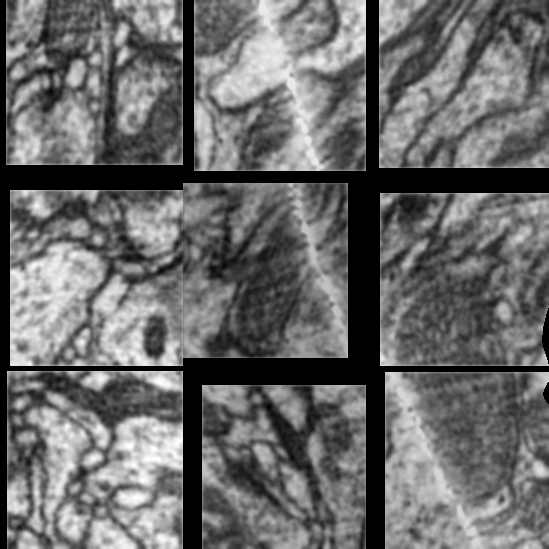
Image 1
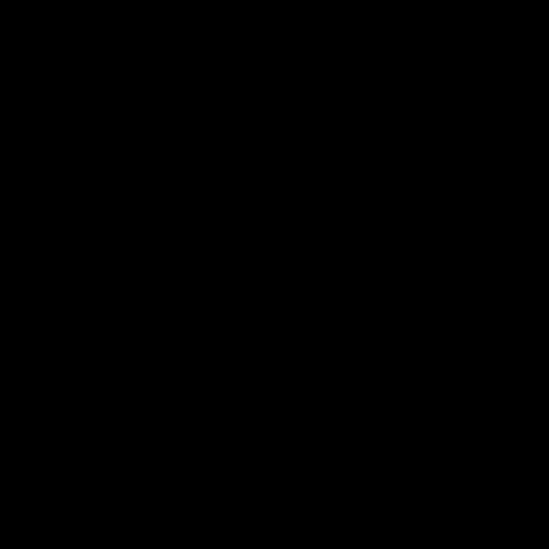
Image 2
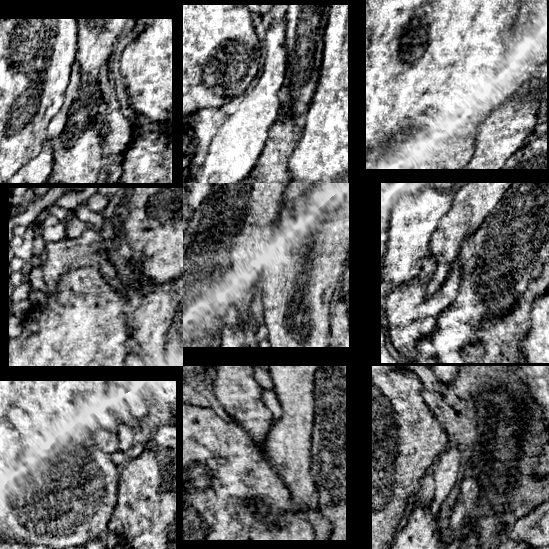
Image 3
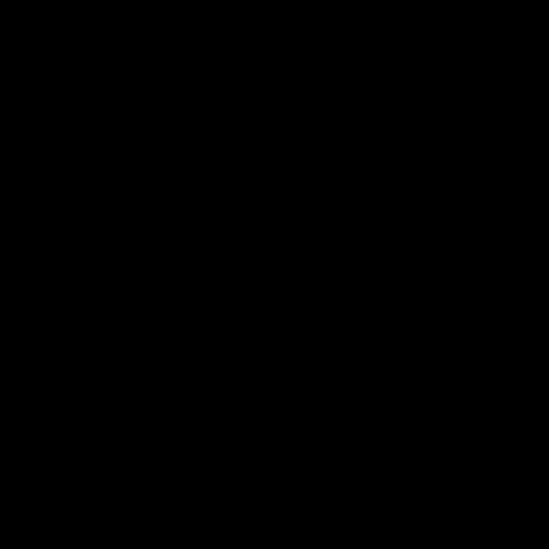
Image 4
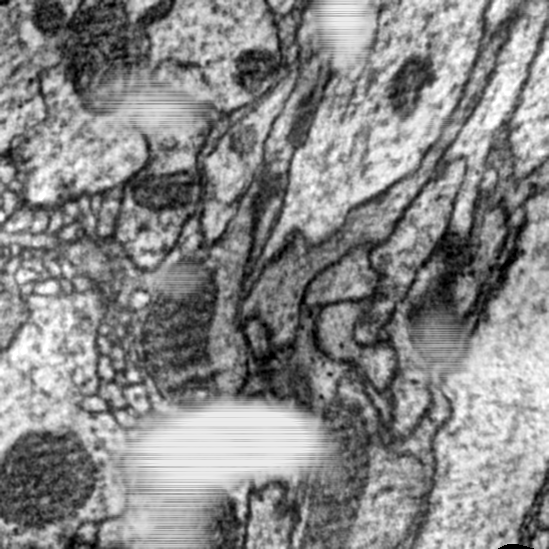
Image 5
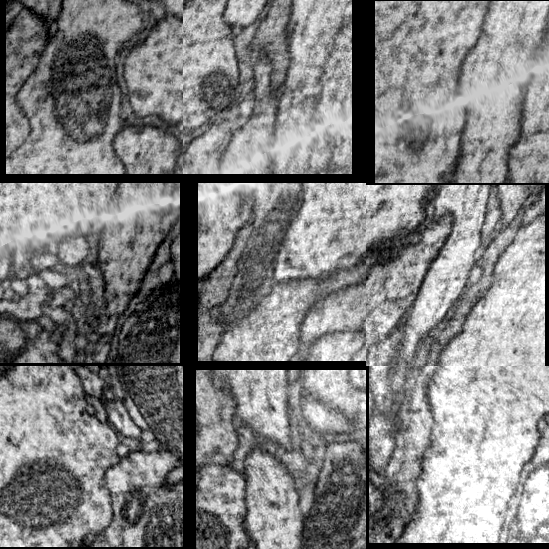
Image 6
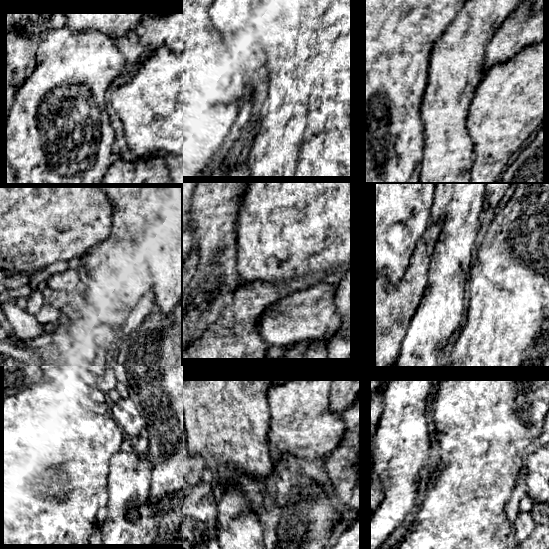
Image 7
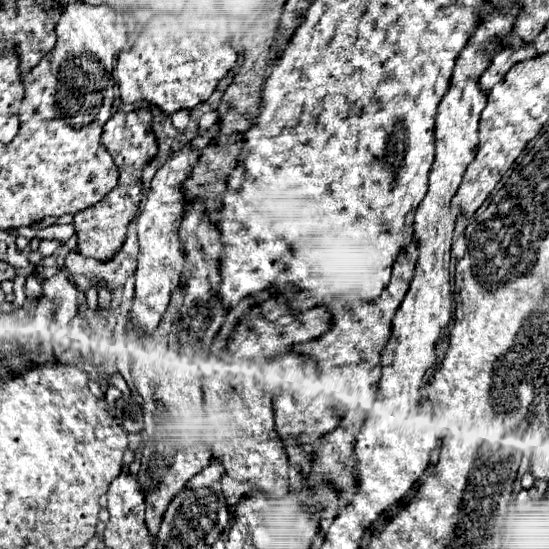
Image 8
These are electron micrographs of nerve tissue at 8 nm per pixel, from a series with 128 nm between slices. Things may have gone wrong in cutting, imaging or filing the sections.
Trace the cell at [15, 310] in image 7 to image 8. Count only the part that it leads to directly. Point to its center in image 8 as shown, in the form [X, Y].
[34, 290]

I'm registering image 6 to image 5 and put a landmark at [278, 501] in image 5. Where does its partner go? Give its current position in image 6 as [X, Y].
[279, 528]

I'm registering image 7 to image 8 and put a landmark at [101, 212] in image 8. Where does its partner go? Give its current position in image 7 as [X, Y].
[100, 256]

